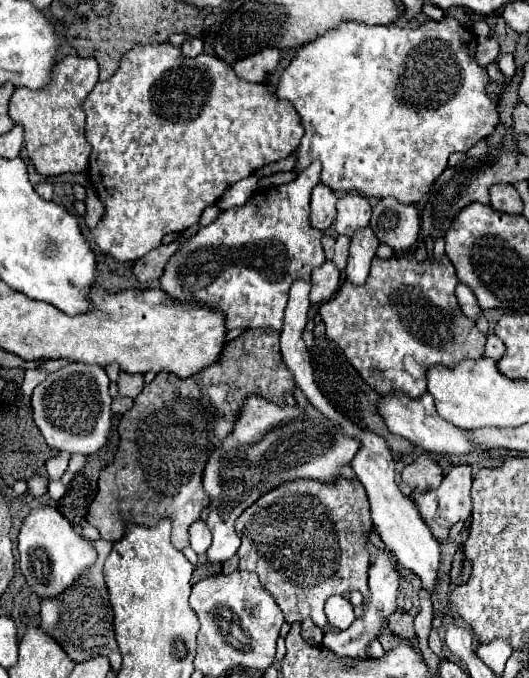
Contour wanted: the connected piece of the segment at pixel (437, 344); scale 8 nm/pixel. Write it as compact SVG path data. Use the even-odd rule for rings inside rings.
M392 256L390 260L374 258L364 286L350 286L350 282L344 282L336 296L320 306L326 338L332 338L334 344L342 348L348 362L378 394L404 392L410 398L420 398L426 392L426 372L430 366L454 368L462 360L484 358L486 334L460 310L454 296L456 284L454 266L446 256L442 260L430 258L424 262L416 262L414 256Z

